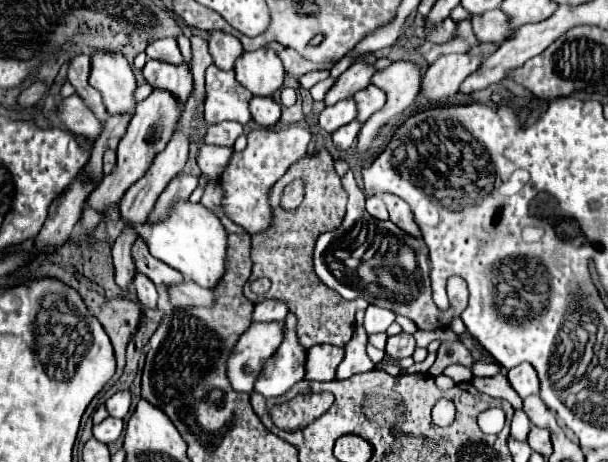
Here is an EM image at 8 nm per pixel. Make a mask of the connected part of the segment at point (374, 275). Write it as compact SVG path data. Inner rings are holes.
M352 171L342 177L342 189L348 193L348 209L342 225L336 231L324 233L316 241L314 249L314 271L320 281L336 291L344 299L364 297L370 305L378 305L394 311L396 315L404 315L416 323L418 329L442 329L448 327L450 319L448 311L442 311L432 301L430 277L428 273L416 271L408 273L404 267L394 269L392 259L382 251L386 249L384 231L380 231L380 221L370 217L364 207L364 193L358 189Z

